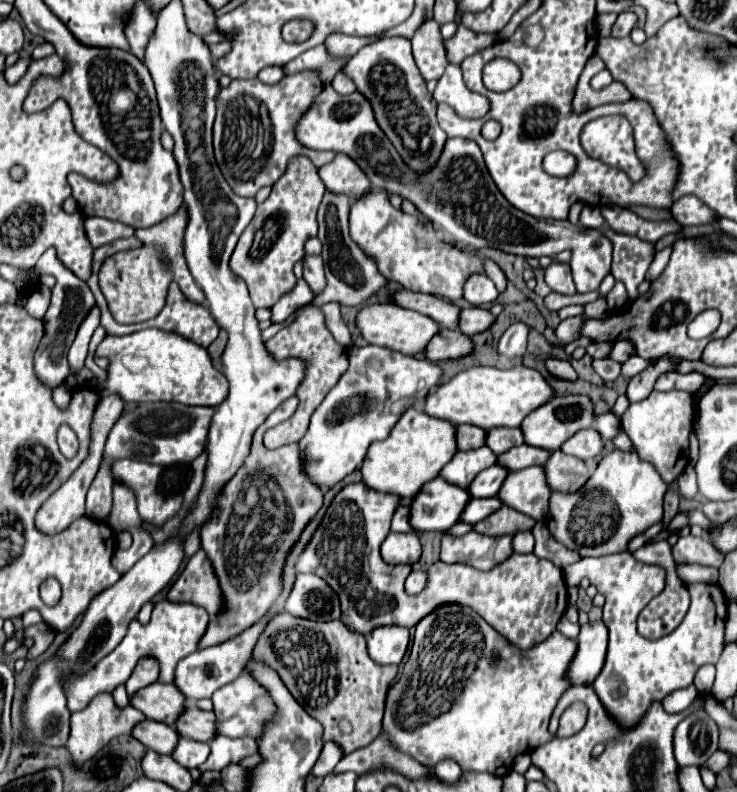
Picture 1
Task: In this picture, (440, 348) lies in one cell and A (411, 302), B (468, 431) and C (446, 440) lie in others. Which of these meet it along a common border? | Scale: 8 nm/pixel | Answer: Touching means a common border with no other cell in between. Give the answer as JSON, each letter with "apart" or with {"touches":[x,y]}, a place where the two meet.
{"A":{"touches":[449,328]},"B":"apart","C":"apart"}

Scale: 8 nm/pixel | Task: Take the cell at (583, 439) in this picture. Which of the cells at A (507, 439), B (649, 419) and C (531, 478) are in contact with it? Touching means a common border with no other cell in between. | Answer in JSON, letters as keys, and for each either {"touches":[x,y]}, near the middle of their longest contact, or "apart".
{"A":"apart","B":"apart","C":"apart"}

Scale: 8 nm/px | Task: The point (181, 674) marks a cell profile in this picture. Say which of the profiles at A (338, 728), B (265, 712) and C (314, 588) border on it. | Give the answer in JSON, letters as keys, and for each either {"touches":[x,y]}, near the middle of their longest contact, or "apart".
{"A":{"touches":[257,641]},"B":{"touches":[226,683]},"C":"apart"}

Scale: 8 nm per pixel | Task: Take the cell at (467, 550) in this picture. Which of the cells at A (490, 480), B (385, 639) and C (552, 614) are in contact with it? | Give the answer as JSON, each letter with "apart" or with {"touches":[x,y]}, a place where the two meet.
{"A":"apart","B":"apart","C":{"touches":[475,567]}}

